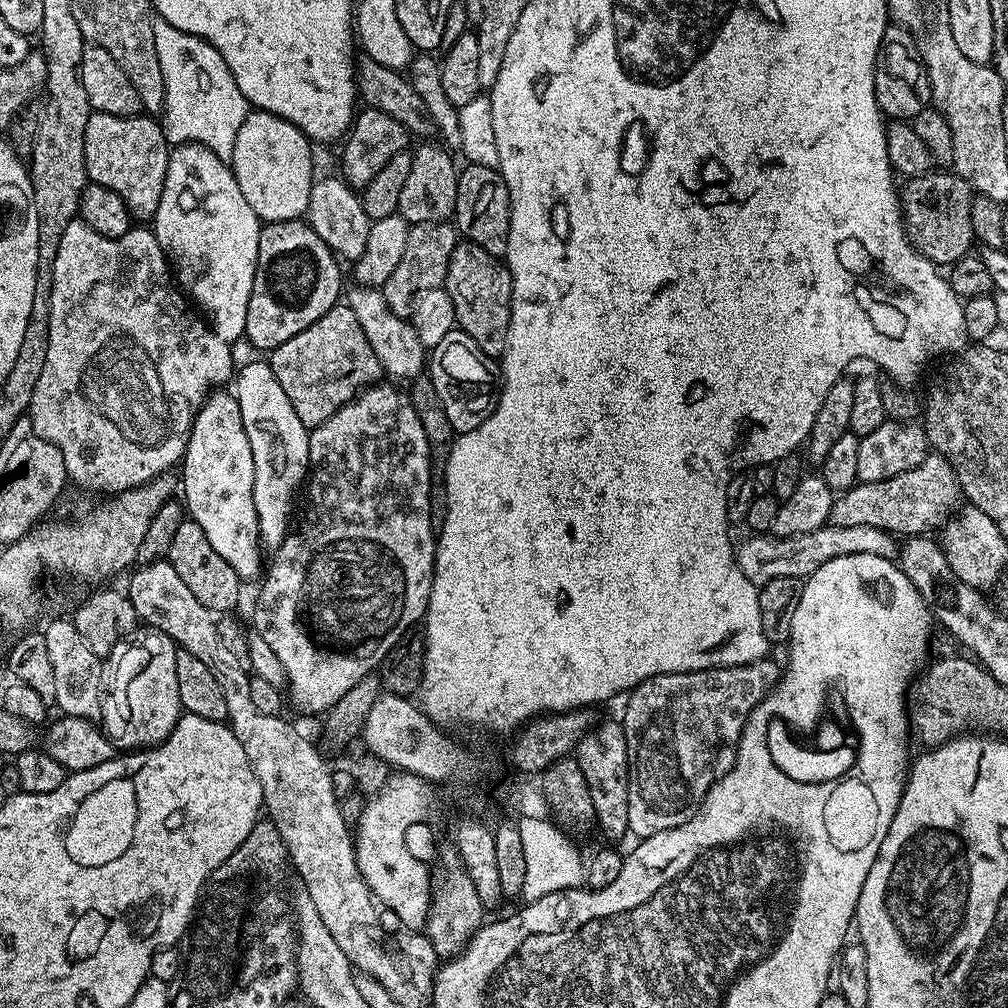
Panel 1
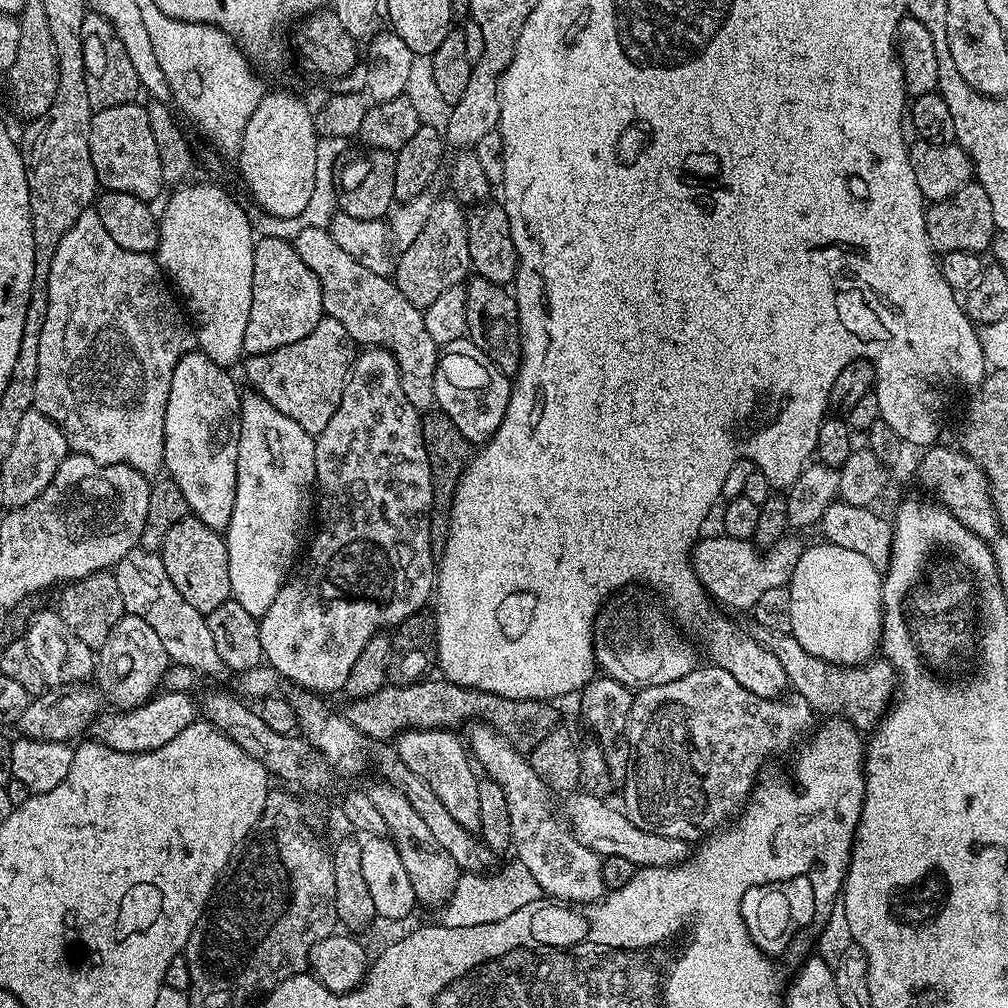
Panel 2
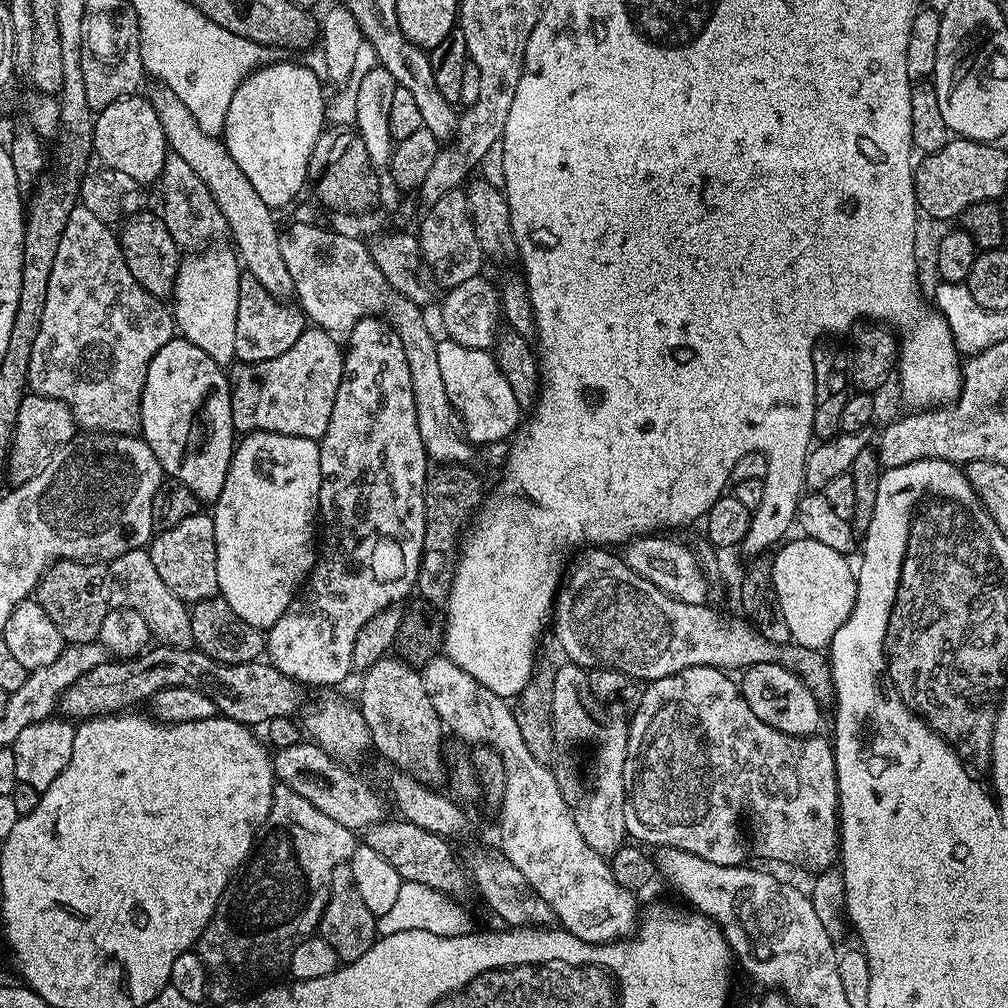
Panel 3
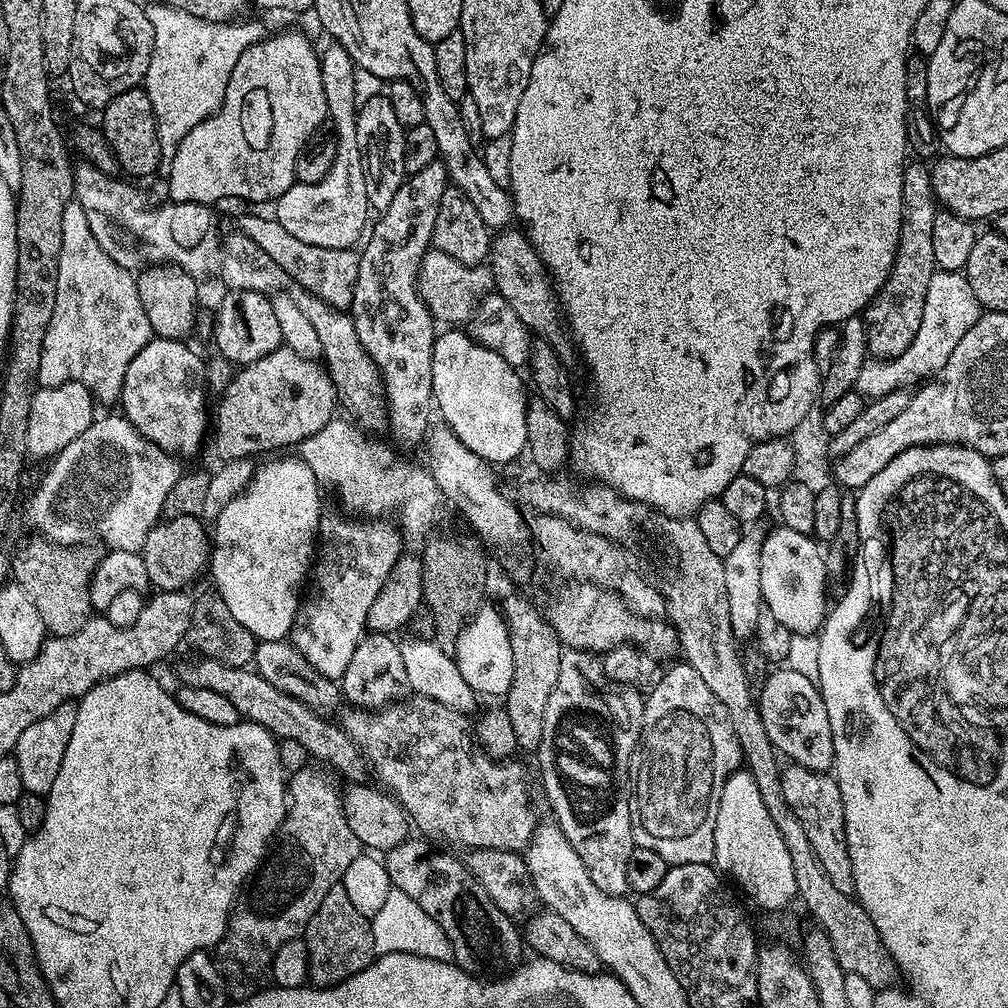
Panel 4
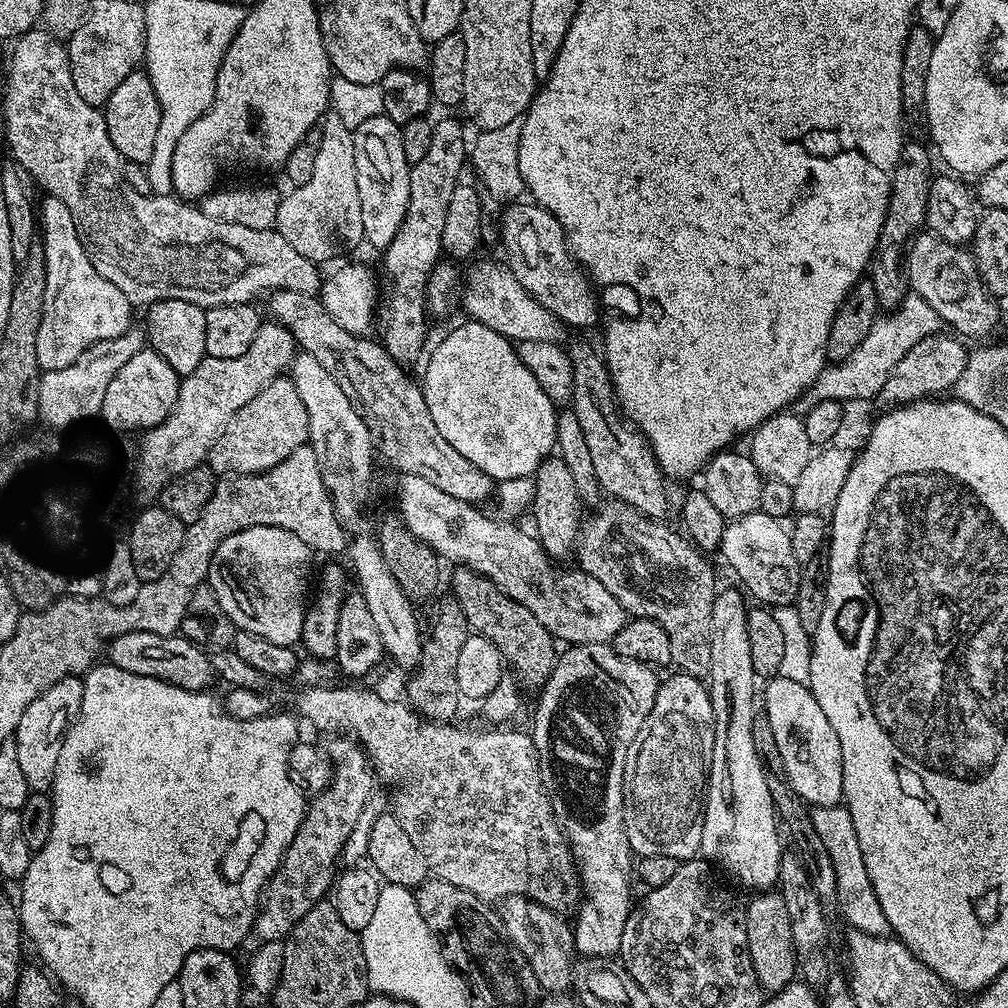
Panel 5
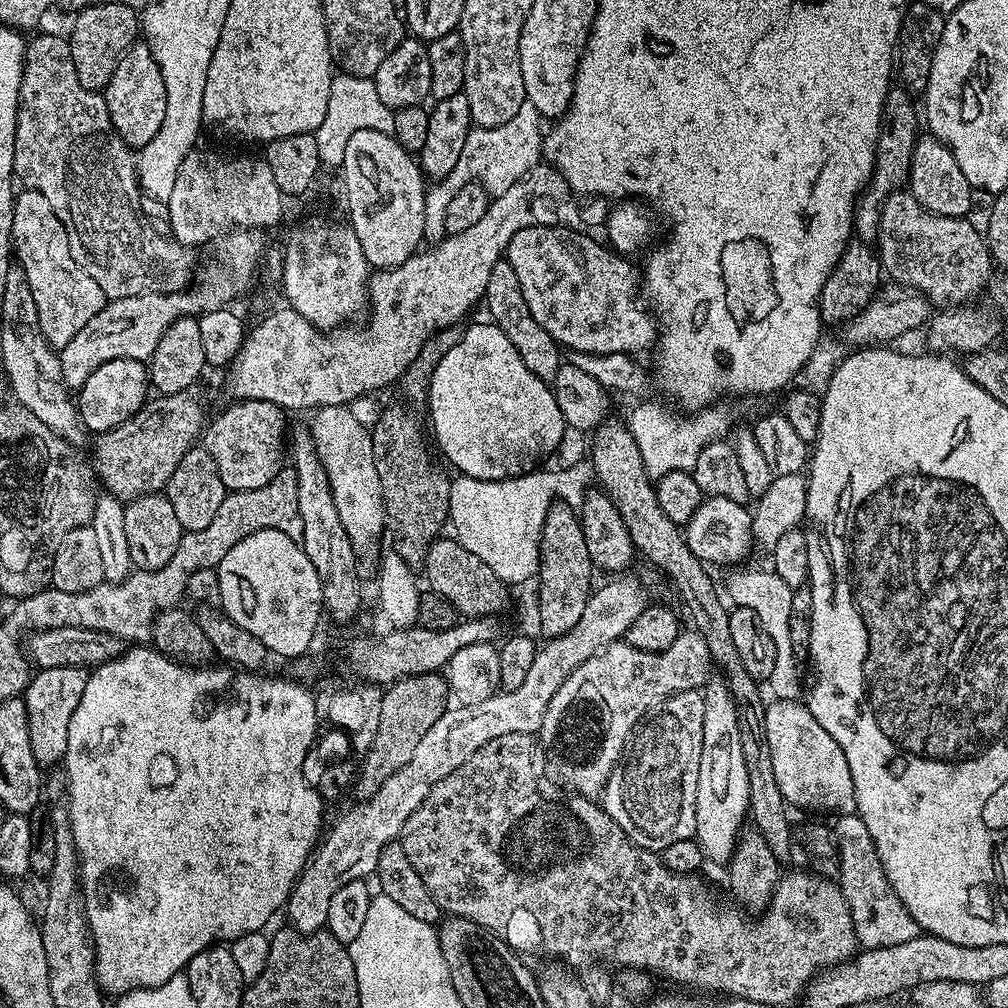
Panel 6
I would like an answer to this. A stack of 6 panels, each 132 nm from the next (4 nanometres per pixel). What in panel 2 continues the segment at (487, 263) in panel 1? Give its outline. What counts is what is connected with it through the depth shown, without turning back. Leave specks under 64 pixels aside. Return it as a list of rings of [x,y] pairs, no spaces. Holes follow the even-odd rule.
[[[473,275],[466,284],[466,326],[467,339],[472,340],[474,346],[478,346],[478,350],[482,350],[482,354],[486,354],[486,358],[490,358],[490,362],[494,362],[494,366],[498,366],[505,376],[515,377],[520,369],[520,319],[515,295],[503,284],[486,282],[486,278]]]

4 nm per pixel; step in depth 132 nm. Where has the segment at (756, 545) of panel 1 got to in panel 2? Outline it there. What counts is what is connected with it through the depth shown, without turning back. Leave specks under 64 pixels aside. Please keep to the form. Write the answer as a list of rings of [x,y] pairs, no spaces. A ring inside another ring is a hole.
[[[723,534],[707,536],[697,540],[692,549],[692,569],[709,597],[717,605],[725,604],[728,608],[750,610],[766,590],[785,587],[792,579],[792,571],[802,551],[802,544],[796,540],[780,540],[773,548],[760,553],[752,540],[739,540]]]

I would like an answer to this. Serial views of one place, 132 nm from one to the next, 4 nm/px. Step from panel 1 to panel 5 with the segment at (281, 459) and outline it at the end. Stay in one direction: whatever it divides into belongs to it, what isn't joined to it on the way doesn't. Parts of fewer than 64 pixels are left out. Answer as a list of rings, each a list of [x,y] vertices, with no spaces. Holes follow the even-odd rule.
[[[254,526],[250,530],[235,532],[222,542],[222,546],[218,546],[207,583],[218,598],[222,610],[226,610],[239,631],[248,632],[280,647],[292,648],[301,643],[306,611],[304,595],[308,592],[308,556],[310,549],[306,542],[302,542],[302,538],[290,530],[282,530],[278,526]]]

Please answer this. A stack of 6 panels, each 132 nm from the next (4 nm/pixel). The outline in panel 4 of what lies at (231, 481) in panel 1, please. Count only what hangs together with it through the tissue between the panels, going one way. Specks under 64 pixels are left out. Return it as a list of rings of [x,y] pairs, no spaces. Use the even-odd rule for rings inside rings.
[[[159,338],[142,346],[142,350],[134,354],[134,362],[130,362],[126,369],[118,401],[119,407],[124,407],[121,408],[122,415],[147,440],[177,458],[194,455],[203,446],[204,435],[210,432],[206,364],[188,346],[182,340]]]

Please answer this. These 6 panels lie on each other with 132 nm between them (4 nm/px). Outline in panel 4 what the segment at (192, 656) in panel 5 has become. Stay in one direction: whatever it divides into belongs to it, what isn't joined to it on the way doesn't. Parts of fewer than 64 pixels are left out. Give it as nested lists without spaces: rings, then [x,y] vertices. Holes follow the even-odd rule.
[[[194,656],[194,659],[184,663],[178,670],[179,683],[185,687],[194,686],[215,690],[225,695],[235,707],[240,716],[249,723],[262,725],[272,733],[277,741],[289,740],[306,746],[309,757],[321,765],[337,768],[344,776],[356,778],[360,771],[365,771],[366,761],[360,754],[356,743],[345,734],[339,723],[328,721],[321,713],[307,707],[302,701],[280,692],[252,668],[236,668],[224,666],[213,659]]]

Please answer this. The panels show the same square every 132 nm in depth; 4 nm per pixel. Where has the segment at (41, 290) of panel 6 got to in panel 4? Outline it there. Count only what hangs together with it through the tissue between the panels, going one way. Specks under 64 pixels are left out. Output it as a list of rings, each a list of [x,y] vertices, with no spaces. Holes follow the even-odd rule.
[[[75,202],[68,204],[66,210],[62,210],[62,254],[58,254],[58,299],[54,302],[54,318],[50,318],[50,326],[46,326],[46,338],[42,342],[42,362],[38,366],[39,387],[62,386],[66,382],[77,380],[79,384],[84,384],[91,390],[99,403],[101,400],[104,404],[115,405],[120,399],[126,369],[130,367],[130,362],[134,362],[134,354],[138,354],[138,350],[142,350],[142,346],[149,344],[152,339],[154,333],[150,326],[150,318],[146,318],[146,310],[142,310],[142,298],[138,298],[136,276],[129,269],[118,266],[118,262],[114,262],[114,258],[107,256],[102,246],[98,246],[90,230],[90,222],[86,222],[86,210],[82,210],[82,206]]]

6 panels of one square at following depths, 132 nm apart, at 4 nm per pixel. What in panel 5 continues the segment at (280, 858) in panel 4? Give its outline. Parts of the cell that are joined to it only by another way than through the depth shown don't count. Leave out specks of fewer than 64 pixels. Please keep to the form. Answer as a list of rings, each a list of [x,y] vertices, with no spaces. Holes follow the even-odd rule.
[[[336,734],[329,740],[332,741],[329,742],[328,748],[326,747],[326,755],[332,764],[332,781],[330,786],[326,786],[326,790],[322,790],[322,794],[311,797],[304,813],[304,821],[300,823],[298,834],[294,834],[290,846],[284,851],[284,856],[280,860],[279,868],[276,869],[262,893],[254,925],[254,936],[257,936],[257,941],[284,940],[292,933],[294,926],[298,926],[298,922],[302,922],[306,910],[310,910],[319,900],[323,900],[329,895],[334,884],[334,873],[337,871],[336,860],[338,864],[338,861],[343,857],[344,847],[350,838],[350,830],[354,830],[354,822],[358,822],[358,814],[362,812],[366,802],[371,800],[374,795],[374,789],[372,789],[374,769],[372,763],[368,761],[367,754],[364,753],[363,746],[347,734]]]

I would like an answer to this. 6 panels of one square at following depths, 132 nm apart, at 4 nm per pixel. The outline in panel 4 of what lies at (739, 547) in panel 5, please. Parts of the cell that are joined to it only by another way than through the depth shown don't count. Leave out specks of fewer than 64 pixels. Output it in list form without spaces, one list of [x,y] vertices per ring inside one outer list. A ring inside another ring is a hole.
[[[776,526],[764,537],[760,566],[763,607],[768,608],[770,614],[774,614],[774,618],[778,618],[778,622],[782,622],[782,626],[792,633],[819,633],[830,608],[821,545],[809,534],[798,534],[798,530]]]

